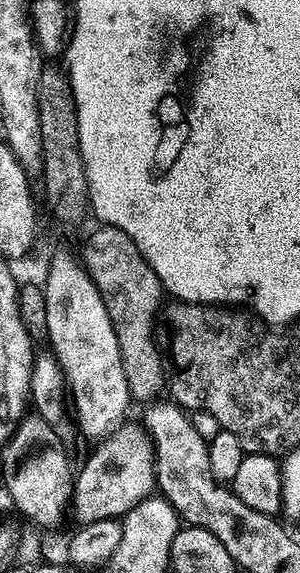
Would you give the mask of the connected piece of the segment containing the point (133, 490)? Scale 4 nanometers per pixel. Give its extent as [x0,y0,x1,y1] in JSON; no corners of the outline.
[71,422,156,526]

